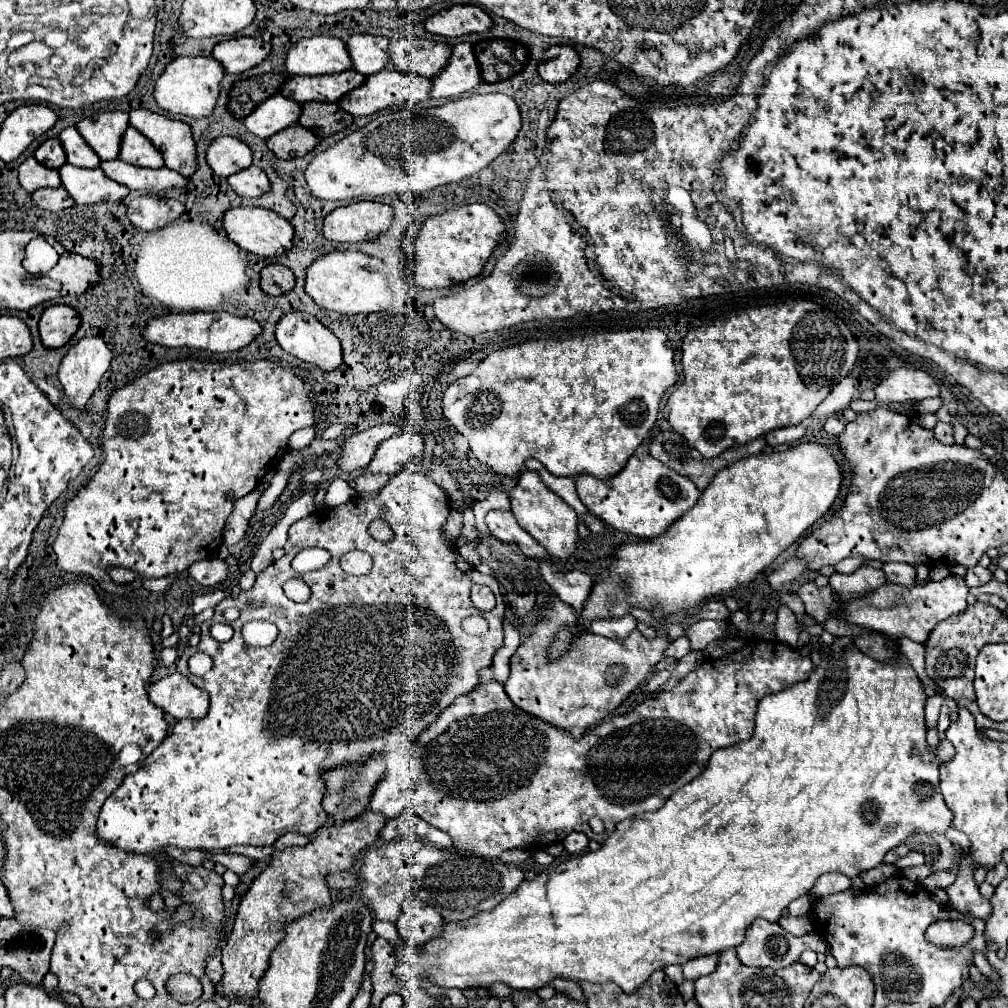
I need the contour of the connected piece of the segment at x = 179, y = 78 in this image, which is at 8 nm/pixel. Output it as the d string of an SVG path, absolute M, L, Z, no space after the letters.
M179 56L179 58L173 58L165 66L161 76L155 80L153 98L159 108L173 112L173 114L185 114L193 118L209 116L219 96L221 78L223 78L223 66L215 58Z

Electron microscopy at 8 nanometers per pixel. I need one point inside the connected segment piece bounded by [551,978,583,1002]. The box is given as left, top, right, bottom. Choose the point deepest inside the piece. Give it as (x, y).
(561, 985)

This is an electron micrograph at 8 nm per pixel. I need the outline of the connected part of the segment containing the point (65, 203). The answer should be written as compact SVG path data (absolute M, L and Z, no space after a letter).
M39 188L31 194L33 202L49 212L57 212L57 210L65 210L69 206L73 206L73 198L65 192L65 188Z

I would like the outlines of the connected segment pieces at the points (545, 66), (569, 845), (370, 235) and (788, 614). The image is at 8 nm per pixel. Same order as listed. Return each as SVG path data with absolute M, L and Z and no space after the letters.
M551 46L543 52L537 72L549 84L565 82L577 68L579 56L569 46Z
M573 832L573 834L569 834L563 840L563 846L565 846L565 850L569 854L581 854L581 852L585 852L587 844L589 844L589 838L583 832Z
M353 202L335 208L323 222L323 236L331 242L365 242L375 240L391 226L393 210L379 202Z
M779 606L777 608L777 622L775 622L775 634L777 638L791 646L797 648L797 640L799 640L799 624L795 614L787 608L787 606Z

